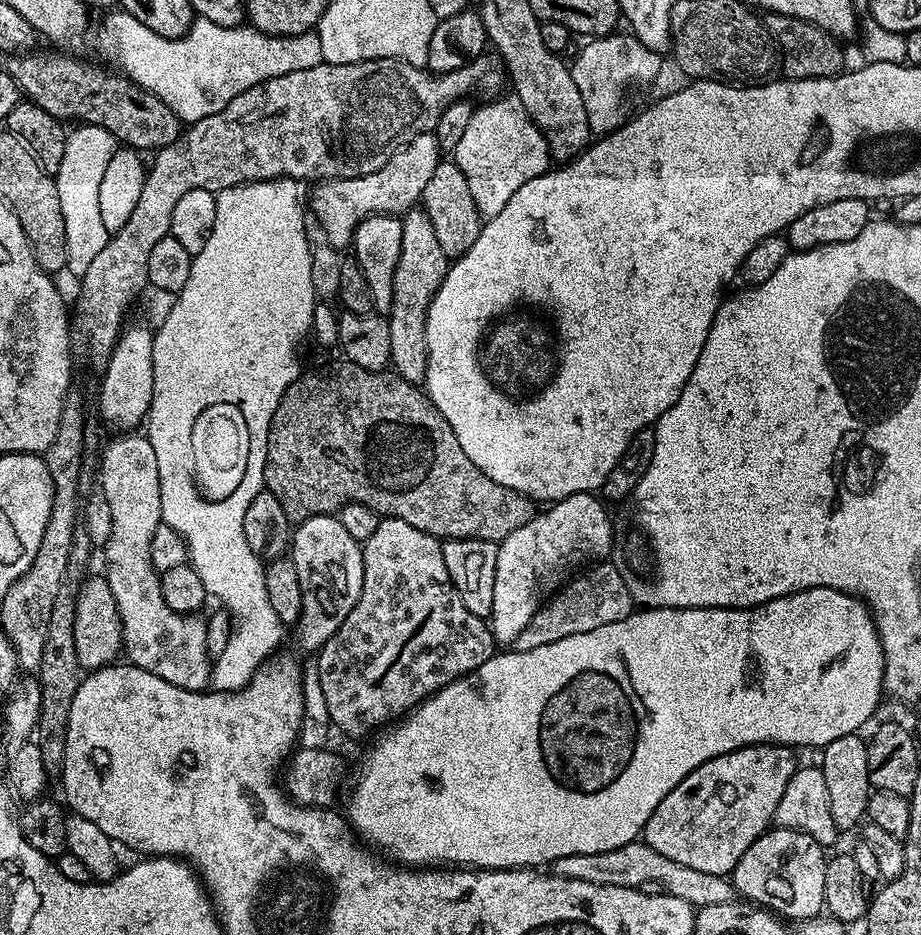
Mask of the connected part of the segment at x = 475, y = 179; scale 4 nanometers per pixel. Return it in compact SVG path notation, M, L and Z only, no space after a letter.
M504 94L481 104L484 105L473 111L470 123L458 142L454 163L462 170L462 174L466 174L470 192L474 194L474 204L478 206L481 217L492 220L502 214L506 202L514 198L525 182L549 171L550 157L546 138L514 94Z

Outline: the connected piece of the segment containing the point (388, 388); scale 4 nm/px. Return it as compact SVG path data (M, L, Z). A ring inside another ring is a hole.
M343 358L337 360L337 364L328 364L321 372L305 371L300 375L284 391L278 402L278 410L274 410L272 415L272 425L268 431L268 453L264 467L264 488L272 492L274 498L278 498L278 502L282 502L282 510L286 510L286 518L289 522L309 520L311 516L330 516L339 513L342 506L362 502L370 506L370 510L374 510L381 518L395 518L402 522L410 522L410 526L437 538L499 542L535 518L538 511L537 501L518 490L510 490L510 486L502 486L486 478L486 474L482 474L482 470L474 466L470 458L466 458L466 450L462 450L462 445L458 443L450 422L446 422L444 415L432 405L427 392L415 384L406 382L401 376L396 375L395 371L375 372Z

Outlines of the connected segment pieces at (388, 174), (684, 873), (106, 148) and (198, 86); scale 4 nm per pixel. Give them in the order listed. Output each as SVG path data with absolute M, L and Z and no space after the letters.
M423 132L415 136L406 146L402 146L374 174L362 174L358 178L345 180L322 180L312 192L311 215L326 230L326 236L338 249L349 247L356 228L371 216L400 216L421 203L426 182L434 175L434 166L438 166L442 153L435 135Z
M633 842L626 846L618 846L618 850L606 850L598 854L570 854L566 858L558 858L550 866L551 875L562 878L574 878L578 882L590 882L598 886L622 886L623 888L643 889L655 886L661 893L682 898L682 902L690 902L699 910L706 906L722 906L733 903L738 893L732 887L728 876L705 874L703 870L693 870L691 866L682 866L658 854L649 844Z
M93 124L76 126L67 133L68 141L62 154L62 166L55 174L58 198L62 202L62 222L66 222L66 258L70 270L83 274L86 266L94 262L94 257L106 246L109 234L98 210L98 188L102 174L110 163L110 158L118 149L118 142L110 130Z
M114 10L105 16L107 17L96 30L96 46L99 52L114 62L119 67L117 69L129 80L166 102L176 116L186 124L196 123L202 118L220 112L220 109L226 107L238 94L252 89L262 81L297 70L310 69L324 62L319 36L314 30L298 35L270 36L244 24L236 28L224 27L215 25L209 19L197 17L193 19L186 35L168 39L155 34L154 30L143 25L129 12Z

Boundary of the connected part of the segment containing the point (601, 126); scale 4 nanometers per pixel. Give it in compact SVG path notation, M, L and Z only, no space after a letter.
M609 34L599 38L592 38L588 44L576 56L576 61L571 61L570 67L574 82L578 82L578 90L582 94L582 102L586 106L588 115L588 126L593 133L604 134L617 127L618 120L612 116L623 117L624 112L624 84L632 84L635 80L652 80L656 76L656 71L660 68L661 53L652 52L642 42L631 34Z

